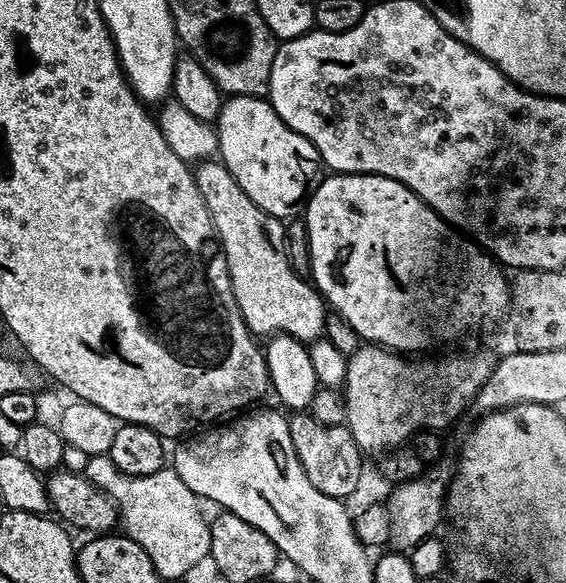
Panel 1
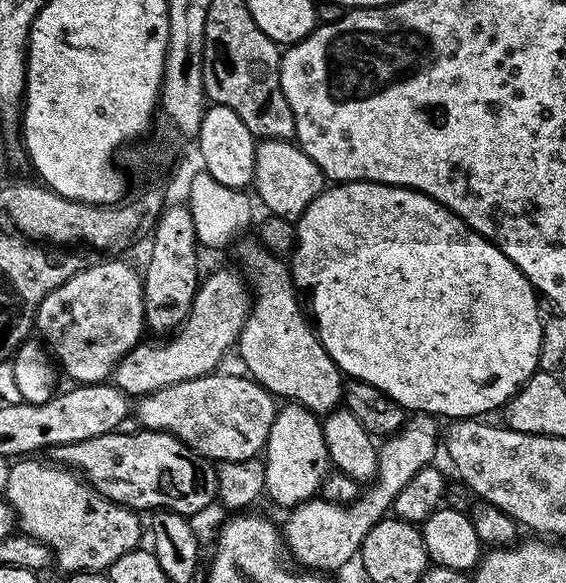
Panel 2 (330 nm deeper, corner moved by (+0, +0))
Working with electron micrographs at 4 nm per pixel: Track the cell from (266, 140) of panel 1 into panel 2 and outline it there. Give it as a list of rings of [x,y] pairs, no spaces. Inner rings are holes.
[[[260,140],[254,158],[254,196],[268,207],[273,216],[281,216],[293,222],[314,202],[314,198],[326,187],[323,170],[310,159],[300,145],[292,140]]]

